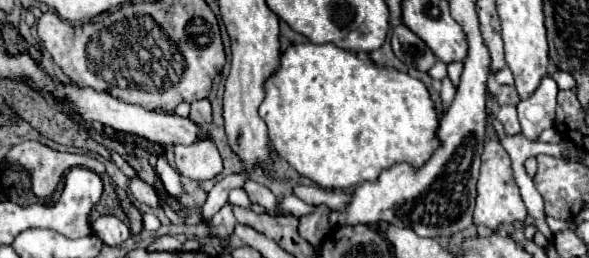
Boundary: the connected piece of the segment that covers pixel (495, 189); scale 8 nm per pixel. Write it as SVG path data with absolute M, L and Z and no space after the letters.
M486 141L484 153L482 153L482 169L478 179L478 199L474 209L474 225L486 225L492 231L498 231L500 225L512 223L512 221L524 221L528 215L524 201L520 197L520 189L514 181L514 171L508 153L504 147L496 141Z

